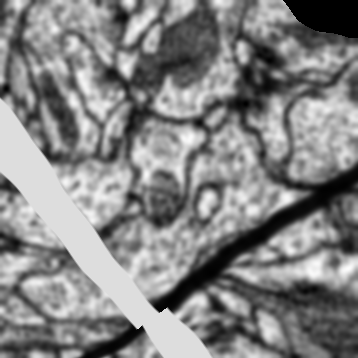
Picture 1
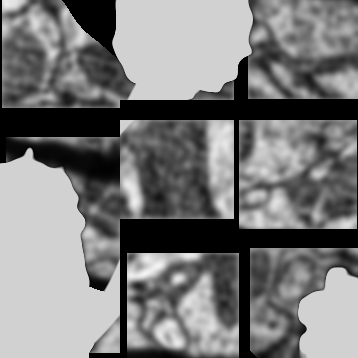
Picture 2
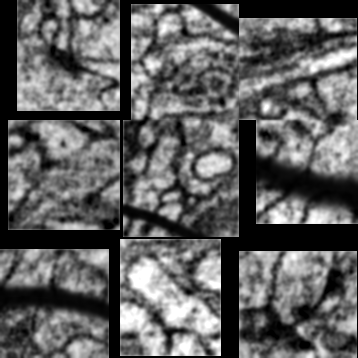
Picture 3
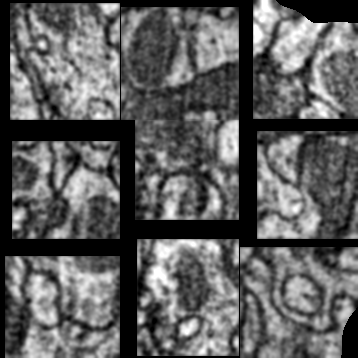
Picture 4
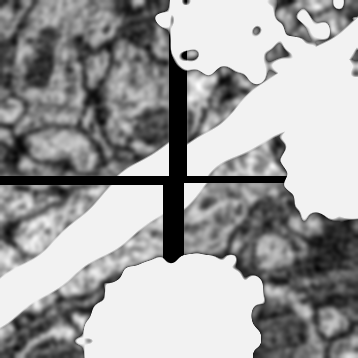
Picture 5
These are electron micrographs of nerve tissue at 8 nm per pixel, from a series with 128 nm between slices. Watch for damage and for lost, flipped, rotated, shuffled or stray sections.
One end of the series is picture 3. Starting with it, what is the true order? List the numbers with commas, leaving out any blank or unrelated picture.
3, 1, 5, 2, 4

